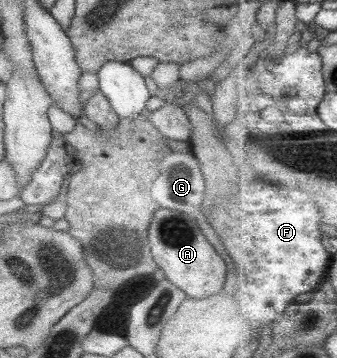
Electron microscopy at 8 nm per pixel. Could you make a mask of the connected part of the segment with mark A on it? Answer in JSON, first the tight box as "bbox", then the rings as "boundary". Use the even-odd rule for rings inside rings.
{"bbox":[147,208,227,299],"boundary":[[[158,208],[149,223],[147,241],[149,241],[150,256],[163,271],[164,279],[184,291],[187,297],[201,299],[221,292],[227,275],[227,262],[214,250],[208,239],[201,235],[197,225],[197,221],[193,221],[185,213]]]}

